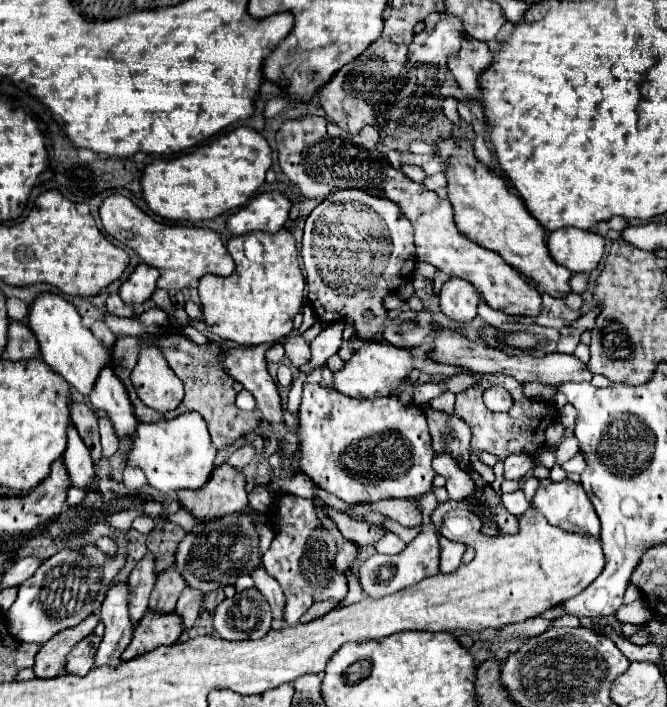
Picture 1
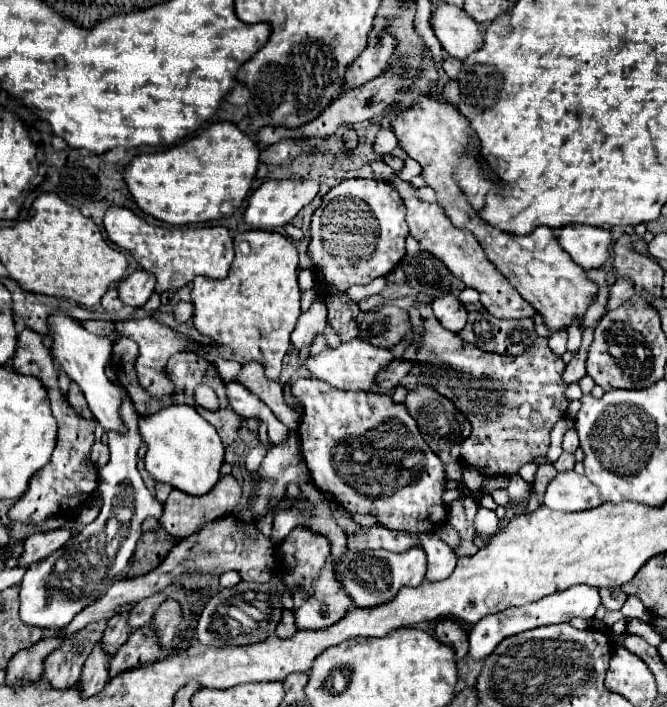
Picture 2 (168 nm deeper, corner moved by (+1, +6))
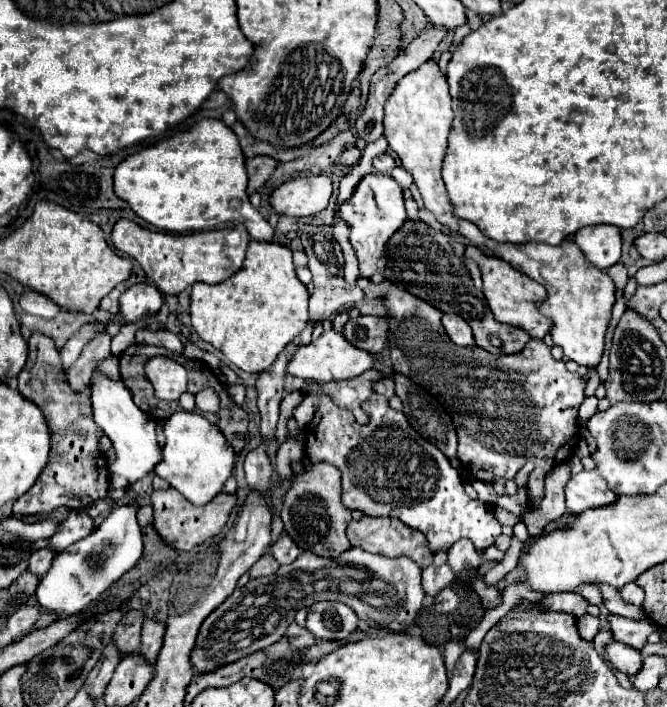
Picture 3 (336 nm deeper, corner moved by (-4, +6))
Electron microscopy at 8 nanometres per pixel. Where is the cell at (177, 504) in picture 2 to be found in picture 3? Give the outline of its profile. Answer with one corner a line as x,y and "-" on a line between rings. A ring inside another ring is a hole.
166,489
166,491
154,491
150,505
154,509
154,529
158,531
162,541
176,551
190,551
192,547
218,535
224,529
230,517
230,511
236,505
236,495
218,493
208,505
194,507
192,503
184,501
184,497
176,489

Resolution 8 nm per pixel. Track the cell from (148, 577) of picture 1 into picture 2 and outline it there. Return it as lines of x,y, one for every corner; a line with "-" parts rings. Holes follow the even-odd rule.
121,611
107,621
107,629
103,633
103,649
109,655
115,655
117,649
127,641
131,633
129,627
129,611

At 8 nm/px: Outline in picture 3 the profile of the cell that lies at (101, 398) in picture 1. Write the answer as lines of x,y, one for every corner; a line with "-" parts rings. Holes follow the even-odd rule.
134,505
114,507
92,535
80,539
76,545
70,545
54,557
50,571
42,577
36,589
36,597
42,609
56,615
76,615
92,601
100,599
112,583
116,583
138,563
142,555
142,533
136,521
136,513
138,507

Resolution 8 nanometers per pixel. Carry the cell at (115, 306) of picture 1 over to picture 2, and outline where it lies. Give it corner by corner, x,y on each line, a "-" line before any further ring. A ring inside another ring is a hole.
107,289
107,293
103,295
103,299
101,299
101,305
103,305
103,309
107,309
107,311
117,311
117,309
121,309
123,307
123,301
117,297
117,289

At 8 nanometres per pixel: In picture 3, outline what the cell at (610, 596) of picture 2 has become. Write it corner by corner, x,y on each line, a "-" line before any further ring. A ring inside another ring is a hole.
628,583
624,589
620,589
620,593
622,593
622,597
628,601
628,603
632,603
632,605
642,605
642,601
644,601
644,591
636,585
636,583

